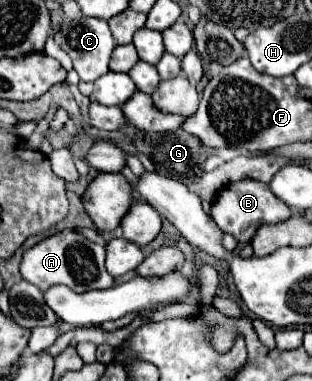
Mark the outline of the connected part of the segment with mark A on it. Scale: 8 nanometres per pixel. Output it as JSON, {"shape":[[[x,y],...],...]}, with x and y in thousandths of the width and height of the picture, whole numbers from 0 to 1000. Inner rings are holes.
{"shape":[[[231,601],[179,612],[90,654],[71,675],[64,717],[128,764],[154,764],[167,748],[212,748],[250,769],[269,769],[288,759],[346,759],[365,748],[365,727],[353,727],[333,701],[333,648],[269,627]]]}

